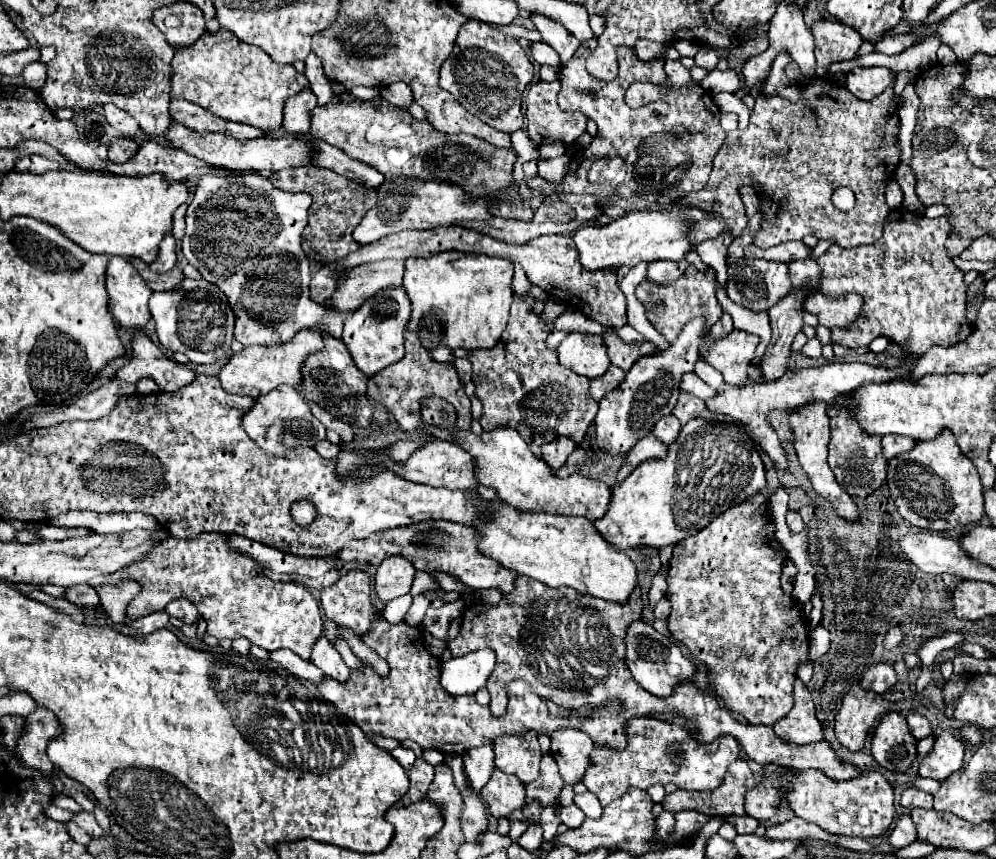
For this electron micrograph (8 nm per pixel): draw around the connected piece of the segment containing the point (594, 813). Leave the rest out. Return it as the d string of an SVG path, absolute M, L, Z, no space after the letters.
M586 791L586 793L580 793L580 795L574 795L574 803L584 811L586 817L590 819L598 819L602 815L602 805L598 803L598 799Z

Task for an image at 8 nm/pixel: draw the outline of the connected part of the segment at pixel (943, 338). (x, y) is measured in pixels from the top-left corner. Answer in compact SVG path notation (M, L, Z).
M894 209L884 221L884 235L878 243L858 247L858 249L840 249L830 245L830 249L816 259L820 267L820 293L840 299L848 293L858 293L864 299L864 305L858 317L848 327L832 329L832 343L844 347L870 345L876 337L888 337L894 343L906 347L906 351L916 359L920 353L926 353L932 345L954 345L960 341L960 329L966 323L966 285L962 281L964 273L948 259L946 255L946 235L950 233L950 223L944 217L928 219L920 213L904 209Z

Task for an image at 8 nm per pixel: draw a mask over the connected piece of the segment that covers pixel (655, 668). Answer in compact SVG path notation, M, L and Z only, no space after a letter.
M636 619L634 623L628 625L624 645L626 645L626 665L632 671L632 677L642 689L646 689L656 697L668 697L678 683L690 681L694 675L696 667L682 655L680 645L666 635L658 635L658 631L652 625L644 623L642 619Z

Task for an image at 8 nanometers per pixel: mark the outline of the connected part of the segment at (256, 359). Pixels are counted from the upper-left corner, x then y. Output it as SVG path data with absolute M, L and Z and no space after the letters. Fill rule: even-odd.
M302 329L298 335L294 335L294 339L290 339L282 347L276 347L276 349L246 347L240 353L234 353L218 373L218 379L224 391L234 395L244 395L244 397L258 397L282 383L296 387L304 359L308 359L310 353L322 349L322 333L324 331L320 329Z

